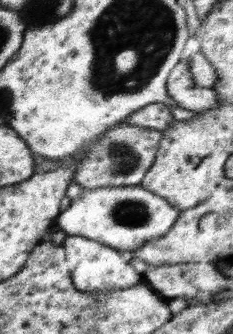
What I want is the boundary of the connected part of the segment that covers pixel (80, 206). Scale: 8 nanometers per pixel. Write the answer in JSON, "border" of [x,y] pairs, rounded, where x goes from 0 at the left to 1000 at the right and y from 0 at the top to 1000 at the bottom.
{"border":[[[601,554],[472,557],[408,566],[356,563],[330,596],[305,599],[292,626],[249,644],[245,668],[275,698],[365,710],[464,740],[532,749],[631,734],[700,710],[755,668],[781,632],[717,599]]]}

